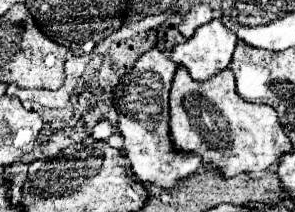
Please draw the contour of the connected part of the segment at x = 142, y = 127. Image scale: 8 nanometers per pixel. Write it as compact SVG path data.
M158 48L148 50L134 68L122 78L114 90L114 108L118 112L118 132L124 136L124 154L130 160L132 172L144 184L154 184L160 188L174 188L184 178L196 174L204 162L186 152L176 152L168 136L168 92L170 82L176 72L176 64L166 58Z

